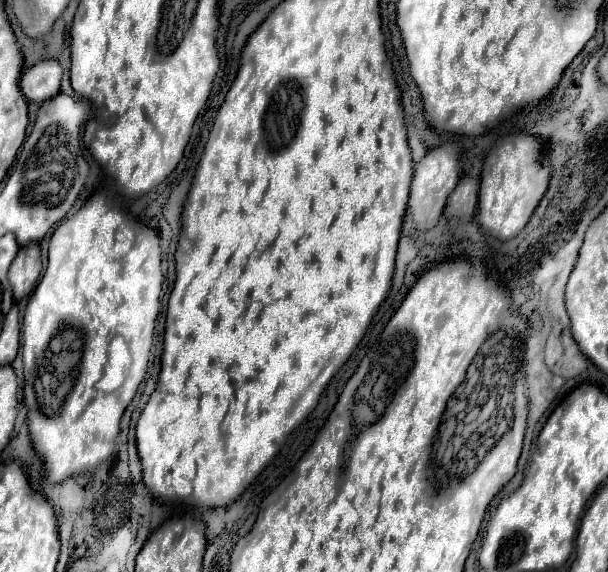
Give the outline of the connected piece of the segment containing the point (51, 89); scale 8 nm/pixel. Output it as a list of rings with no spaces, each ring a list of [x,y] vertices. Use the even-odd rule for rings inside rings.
[[[42,60],[28,68],[22,76],[22,92],[30,102],[42,104],[60,92],[62,66],[58,60]]]

